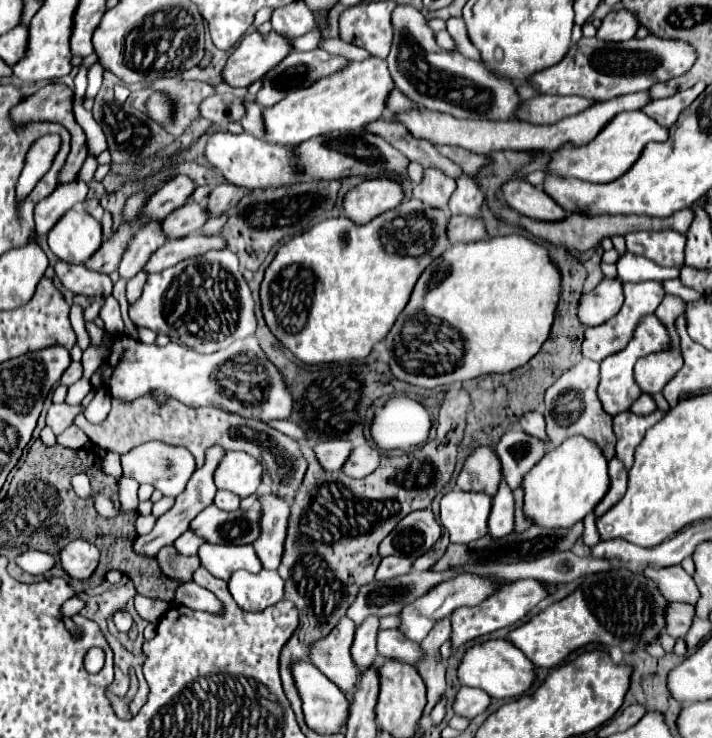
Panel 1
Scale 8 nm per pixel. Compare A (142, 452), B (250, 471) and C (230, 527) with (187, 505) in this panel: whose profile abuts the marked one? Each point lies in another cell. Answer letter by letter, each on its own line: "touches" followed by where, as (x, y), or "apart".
A: touches (191, 475)
B: touches (215, 471)
C: touches (197, 514)

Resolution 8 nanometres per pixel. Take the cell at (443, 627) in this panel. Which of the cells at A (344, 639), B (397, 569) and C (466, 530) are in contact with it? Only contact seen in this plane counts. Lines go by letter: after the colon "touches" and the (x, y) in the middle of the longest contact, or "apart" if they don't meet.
A: apart
B: apart
C: apart

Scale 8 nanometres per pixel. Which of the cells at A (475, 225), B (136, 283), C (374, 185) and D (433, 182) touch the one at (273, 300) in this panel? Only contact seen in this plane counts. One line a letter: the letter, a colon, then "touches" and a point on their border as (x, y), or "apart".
A: touches (444, 231)
B: apart
C: touches (372, 218)
D: touches (427, 205)

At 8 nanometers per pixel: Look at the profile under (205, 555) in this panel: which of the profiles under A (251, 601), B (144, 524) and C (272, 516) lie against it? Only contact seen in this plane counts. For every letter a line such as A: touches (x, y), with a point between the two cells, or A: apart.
A: touches (245, 570)
B: apart
C: touches (257, 555)

